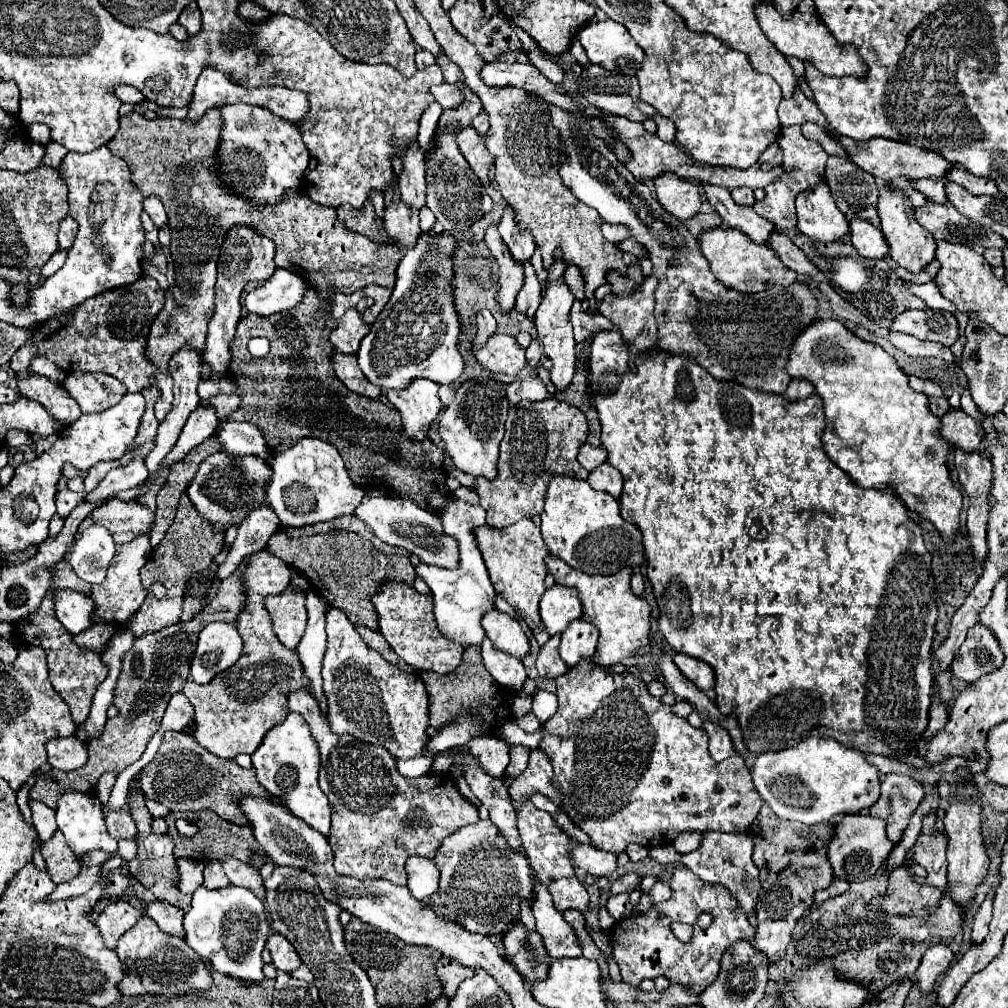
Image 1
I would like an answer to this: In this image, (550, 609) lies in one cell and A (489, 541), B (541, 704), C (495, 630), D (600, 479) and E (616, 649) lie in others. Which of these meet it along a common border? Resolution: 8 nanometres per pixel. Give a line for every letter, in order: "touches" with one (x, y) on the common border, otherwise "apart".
A: touches (541, 616)
B: apart
C: apart
D: apart
E: touches (578, 594)

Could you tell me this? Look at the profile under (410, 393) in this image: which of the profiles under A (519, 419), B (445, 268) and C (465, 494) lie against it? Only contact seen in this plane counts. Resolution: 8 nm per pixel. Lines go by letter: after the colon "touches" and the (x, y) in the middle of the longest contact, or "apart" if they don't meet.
A: apart
B: touches (414, 379)
C: apart

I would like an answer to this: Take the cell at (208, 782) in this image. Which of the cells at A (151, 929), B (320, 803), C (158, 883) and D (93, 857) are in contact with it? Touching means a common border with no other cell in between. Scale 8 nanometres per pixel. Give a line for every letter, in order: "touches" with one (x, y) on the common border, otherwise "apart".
A: apart
B: touches (264, 787)
C: touches (141, 789)
D: apart

